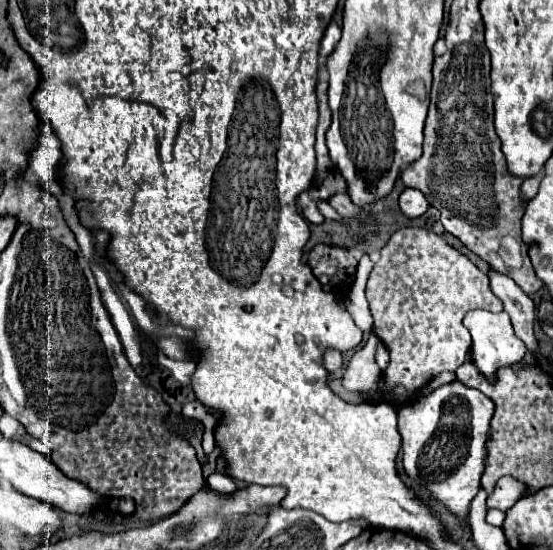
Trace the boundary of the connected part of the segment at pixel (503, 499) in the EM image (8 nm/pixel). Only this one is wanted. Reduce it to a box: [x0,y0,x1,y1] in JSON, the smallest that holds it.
[488,476,532,510]

